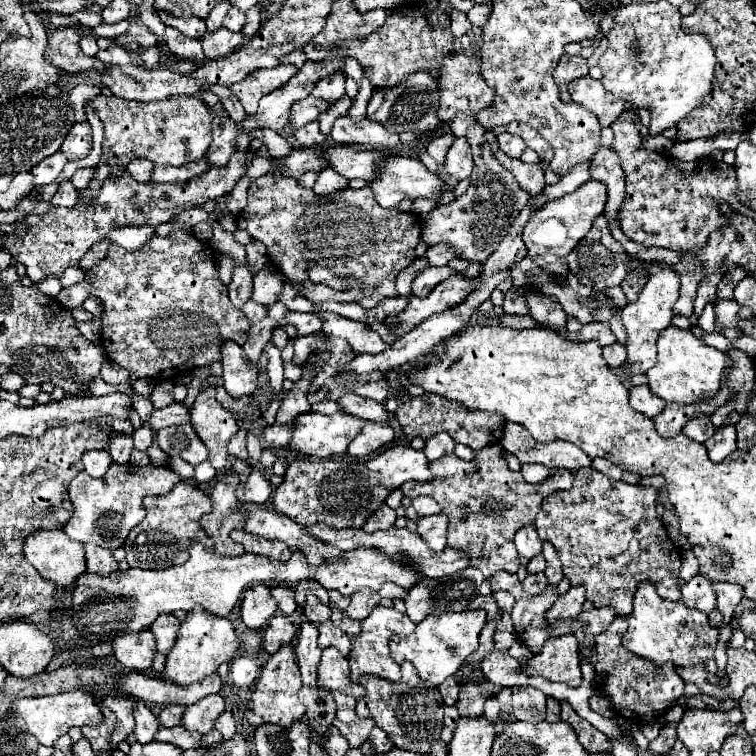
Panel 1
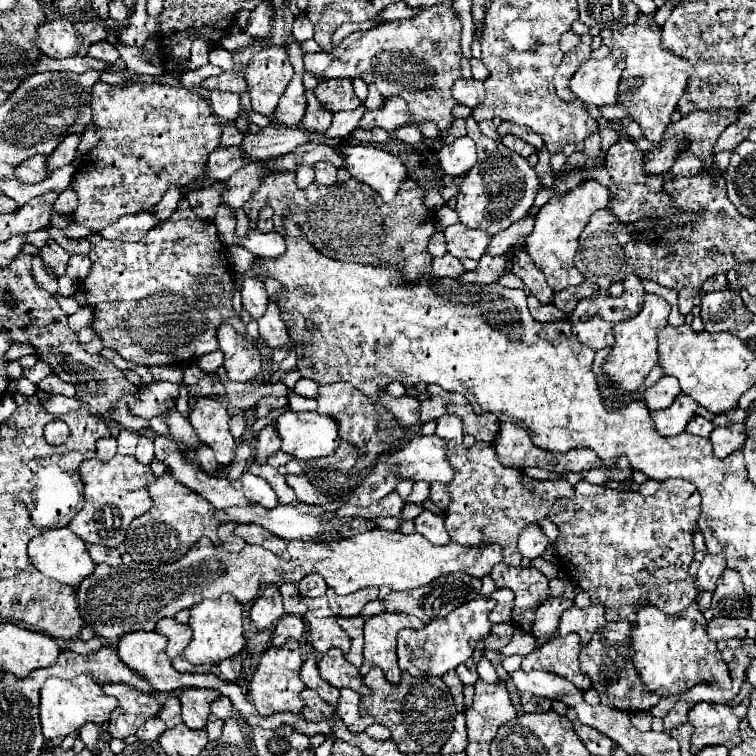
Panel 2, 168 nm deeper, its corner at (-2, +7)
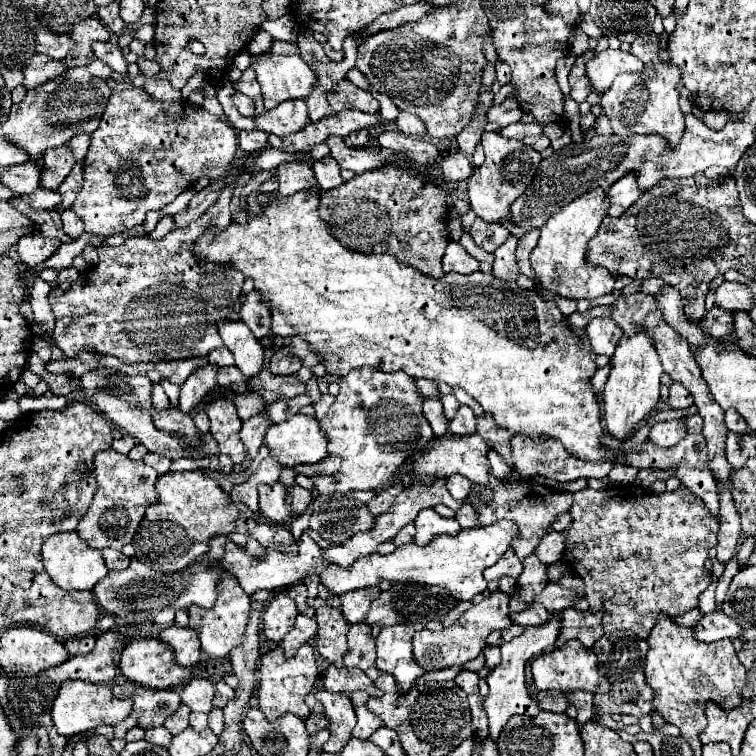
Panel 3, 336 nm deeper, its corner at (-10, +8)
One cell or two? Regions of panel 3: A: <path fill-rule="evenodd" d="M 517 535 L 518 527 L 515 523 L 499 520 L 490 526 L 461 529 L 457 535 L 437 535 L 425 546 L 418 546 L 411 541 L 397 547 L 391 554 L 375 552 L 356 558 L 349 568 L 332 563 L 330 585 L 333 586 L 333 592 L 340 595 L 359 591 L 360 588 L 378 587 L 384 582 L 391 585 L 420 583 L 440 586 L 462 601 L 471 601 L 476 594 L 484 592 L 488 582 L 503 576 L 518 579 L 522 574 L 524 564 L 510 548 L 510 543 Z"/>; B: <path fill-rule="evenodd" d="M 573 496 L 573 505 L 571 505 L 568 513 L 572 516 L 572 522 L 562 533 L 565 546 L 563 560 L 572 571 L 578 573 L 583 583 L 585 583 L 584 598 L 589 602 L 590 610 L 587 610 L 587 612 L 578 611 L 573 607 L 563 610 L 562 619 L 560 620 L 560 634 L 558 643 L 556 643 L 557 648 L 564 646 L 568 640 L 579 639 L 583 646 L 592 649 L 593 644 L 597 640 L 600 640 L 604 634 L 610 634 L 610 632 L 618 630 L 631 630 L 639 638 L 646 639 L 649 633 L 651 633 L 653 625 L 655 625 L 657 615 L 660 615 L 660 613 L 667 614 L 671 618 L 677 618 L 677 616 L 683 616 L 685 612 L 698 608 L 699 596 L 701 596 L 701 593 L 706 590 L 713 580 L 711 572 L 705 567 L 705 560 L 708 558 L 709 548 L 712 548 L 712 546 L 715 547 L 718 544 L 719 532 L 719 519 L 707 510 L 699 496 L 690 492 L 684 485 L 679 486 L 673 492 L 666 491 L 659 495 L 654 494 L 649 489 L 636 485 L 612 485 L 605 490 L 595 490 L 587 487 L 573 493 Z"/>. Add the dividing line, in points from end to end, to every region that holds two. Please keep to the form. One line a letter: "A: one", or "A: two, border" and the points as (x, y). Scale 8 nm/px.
A: two, border (509, 547), (494, 563), (482, 572), (482, 576), (487, 582)
B: two, border (590, 610), (600, 610), (603, 613), (601, 625), (604, 633)

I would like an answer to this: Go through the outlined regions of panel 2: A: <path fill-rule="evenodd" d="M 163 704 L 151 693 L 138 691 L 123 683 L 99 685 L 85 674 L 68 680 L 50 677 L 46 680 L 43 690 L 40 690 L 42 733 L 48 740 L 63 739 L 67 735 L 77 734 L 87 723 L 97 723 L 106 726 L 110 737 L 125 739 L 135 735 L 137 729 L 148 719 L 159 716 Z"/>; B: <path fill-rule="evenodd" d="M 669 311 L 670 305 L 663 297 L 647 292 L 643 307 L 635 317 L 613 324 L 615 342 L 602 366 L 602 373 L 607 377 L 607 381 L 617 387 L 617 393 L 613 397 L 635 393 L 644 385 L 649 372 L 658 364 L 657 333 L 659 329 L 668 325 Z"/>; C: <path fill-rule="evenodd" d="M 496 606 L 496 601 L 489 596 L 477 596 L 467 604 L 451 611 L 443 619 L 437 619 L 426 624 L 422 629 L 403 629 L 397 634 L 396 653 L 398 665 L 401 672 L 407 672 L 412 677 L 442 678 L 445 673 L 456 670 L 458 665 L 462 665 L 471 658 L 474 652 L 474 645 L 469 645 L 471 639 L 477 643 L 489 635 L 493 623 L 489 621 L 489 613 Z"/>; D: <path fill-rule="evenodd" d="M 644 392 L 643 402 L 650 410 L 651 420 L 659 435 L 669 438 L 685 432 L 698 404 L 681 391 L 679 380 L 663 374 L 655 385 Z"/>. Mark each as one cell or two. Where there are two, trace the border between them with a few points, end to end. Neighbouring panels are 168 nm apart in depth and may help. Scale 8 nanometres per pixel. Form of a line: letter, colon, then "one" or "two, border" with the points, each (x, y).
A: two, border (102, 685), (101, 689), (107, 695), (112, 695), (117, 702), (105, 724)
B: one
C: one
D: two, border (681, 391), (669, 406), (650, 411)

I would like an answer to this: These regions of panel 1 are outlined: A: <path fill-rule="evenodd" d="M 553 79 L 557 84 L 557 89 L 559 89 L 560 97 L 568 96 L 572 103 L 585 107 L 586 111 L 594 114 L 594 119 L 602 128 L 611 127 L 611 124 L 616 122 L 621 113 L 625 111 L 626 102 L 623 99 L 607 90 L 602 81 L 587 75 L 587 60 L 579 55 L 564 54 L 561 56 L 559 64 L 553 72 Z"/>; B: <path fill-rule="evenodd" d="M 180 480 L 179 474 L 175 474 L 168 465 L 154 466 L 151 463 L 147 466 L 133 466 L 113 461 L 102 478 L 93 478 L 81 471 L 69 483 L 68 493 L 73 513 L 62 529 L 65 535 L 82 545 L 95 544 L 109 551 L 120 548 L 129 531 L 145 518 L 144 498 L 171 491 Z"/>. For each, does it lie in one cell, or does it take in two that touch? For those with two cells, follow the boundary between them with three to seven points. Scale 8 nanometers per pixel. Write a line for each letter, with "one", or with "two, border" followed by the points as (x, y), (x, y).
A: two, border (587, 75), (573, 79), (566, 86), (568, 95)
B: one

